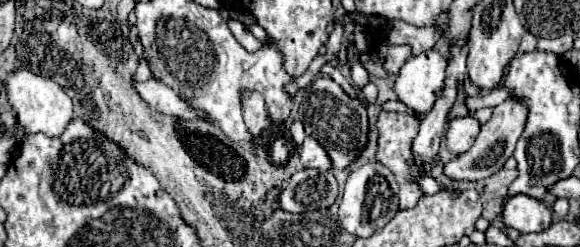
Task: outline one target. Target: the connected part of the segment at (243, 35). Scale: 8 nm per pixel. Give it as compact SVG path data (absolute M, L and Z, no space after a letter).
M228 18L228 28L232 30L234 38L236 38L236 40L238 40L238 42L248 50L248 52L256 52L258 48L264 46L260 40L256 40L256 38L252 36L252 32L248 30L248 26L246 26L244 22L240 22L240 20Z

